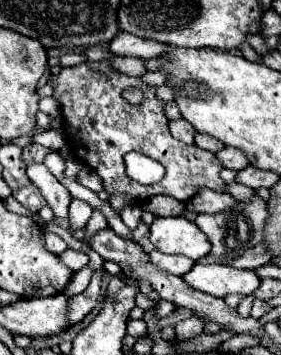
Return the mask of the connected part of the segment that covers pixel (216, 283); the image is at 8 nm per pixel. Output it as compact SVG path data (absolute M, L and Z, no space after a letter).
M195 263L189 273L183 275L183 281L191 285L193 289L213 295L213 297L225 297L229 293L243 293L251 295L261 279L247 269L235 269L231 265L201 265Z

